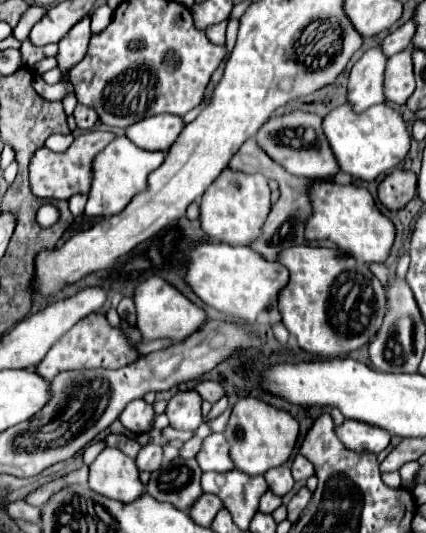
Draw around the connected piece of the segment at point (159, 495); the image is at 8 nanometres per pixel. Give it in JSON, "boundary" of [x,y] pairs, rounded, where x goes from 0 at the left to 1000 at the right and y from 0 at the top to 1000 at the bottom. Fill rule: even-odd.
{"boundary":[[[415,856],[354,889],[340,919],[364,938],[401,942],[420,957],[444,957],[477,927],[472,878],[462,863],[434,863]]]}

